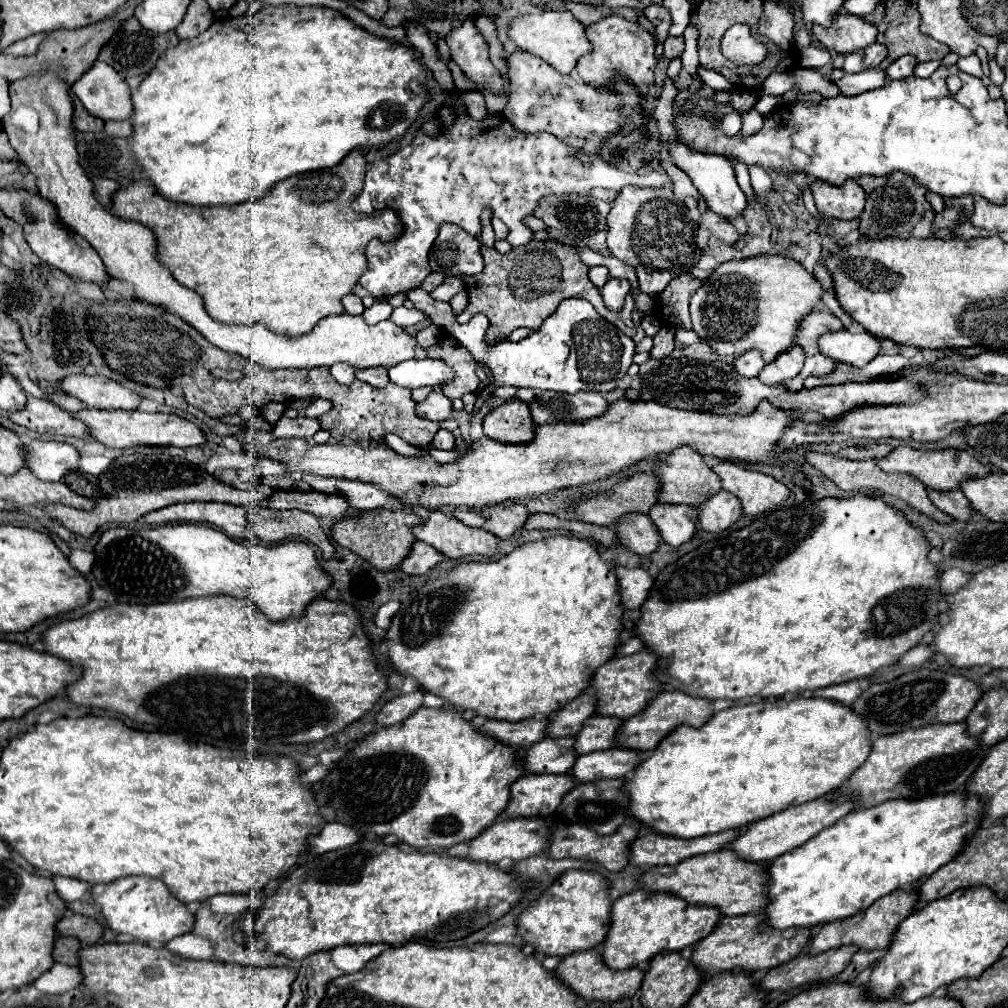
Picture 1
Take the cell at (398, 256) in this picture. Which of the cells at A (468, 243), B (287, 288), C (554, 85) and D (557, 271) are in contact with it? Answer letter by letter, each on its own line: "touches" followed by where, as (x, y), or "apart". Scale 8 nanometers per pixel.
A: touches (437, 234)
B: touches (373, 212)
C: touches (528, 132)
D: touches (523, 244)

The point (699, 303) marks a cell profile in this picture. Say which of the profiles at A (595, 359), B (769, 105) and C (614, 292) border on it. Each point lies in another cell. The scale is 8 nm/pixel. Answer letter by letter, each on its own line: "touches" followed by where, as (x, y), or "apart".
A: apart
B: apart
C: apart

